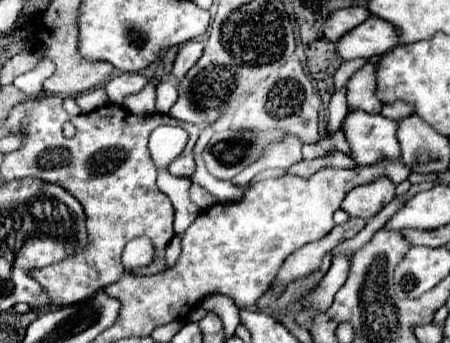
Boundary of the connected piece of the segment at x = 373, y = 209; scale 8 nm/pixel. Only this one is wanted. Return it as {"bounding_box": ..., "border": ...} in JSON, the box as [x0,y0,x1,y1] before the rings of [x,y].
{"bounding_box":[341,175,395,219],"border":[[[381,175],[371,183],[353,187],[341,203],[341,209],[351,217],[369,219],[379,213],[395,197],[395,183]]]}

